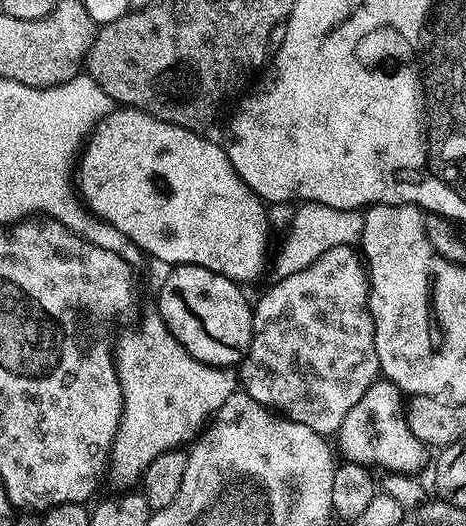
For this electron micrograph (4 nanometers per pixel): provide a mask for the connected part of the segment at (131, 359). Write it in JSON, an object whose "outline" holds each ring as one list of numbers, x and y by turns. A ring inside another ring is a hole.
{"outline":[[149,309,149,312,141,319,141,327,137,327,134,331,125,331,121,336,116,336,115,339,115,366,117,368,117,381,121,386,121,401,123,404,123,414,120,422,117,425,117,431,114,433,113,443,111,446,111,458,113,457,113,464,108,464,107,473,115,482,121,486,121,489,129,489,129,487,140,480,141,475,147,469,147,465,151,465,151,461,155,461,155,457,159,457,168,451,176,451,184,448,186,445,192,444,197,436,201,434,203,428,208,424,209,420,217,414,217,410,221,408,227,401,227,397,231,397,233,392,238,390,239,375,232,367,212,367,203,361,199,361,195,357,191,357,191,353,187,353,187,349,183,349,183,345,179,345,179,341,175,336,169,332,167,325,157,314,156,310]]}

